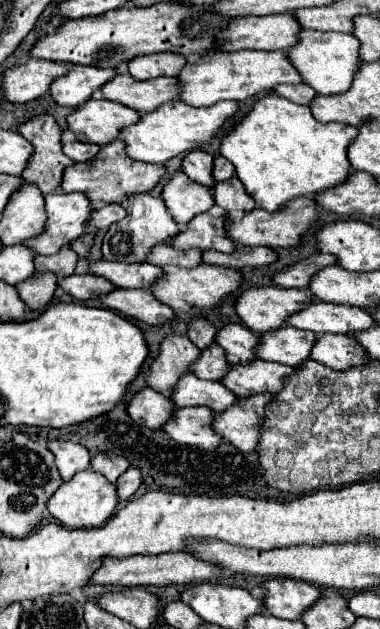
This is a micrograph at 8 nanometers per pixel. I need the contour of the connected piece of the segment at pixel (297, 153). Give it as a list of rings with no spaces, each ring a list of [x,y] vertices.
[[[267,95],[221,139],[221,155],[235,165],[237,177],[257,207],[275,213],[295,197],[317,195],[343,185],[351,173],[347,147],[357,133],[357,127],[345,123],[319,123],[309,107],[295,105],[279,95]]]

